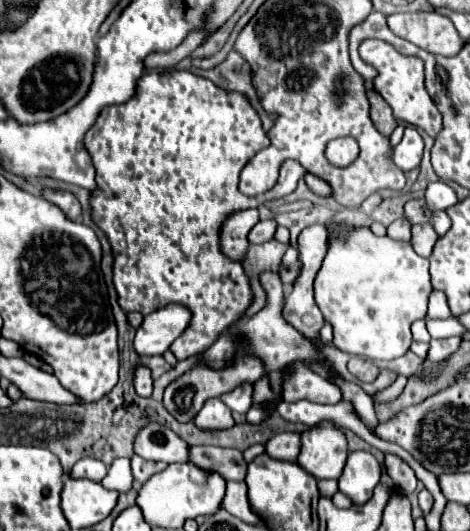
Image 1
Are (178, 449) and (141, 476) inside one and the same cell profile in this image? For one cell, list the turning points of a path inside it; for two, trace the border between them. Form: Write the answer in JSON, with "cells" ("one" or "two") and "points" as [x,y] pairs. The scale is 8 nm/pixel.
{"cells":"two","points":[[135,453],[138,456],[144,458],[144,460],[154,462],[162,461],[169,465]]}

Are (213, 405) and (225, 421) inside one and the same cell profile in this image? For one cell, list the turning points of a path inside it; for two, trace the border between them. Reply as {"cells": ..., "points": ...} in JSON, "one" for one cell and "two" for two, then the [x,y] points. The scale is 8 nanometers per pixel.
{"cells":"one","points":[[218,412]]}

